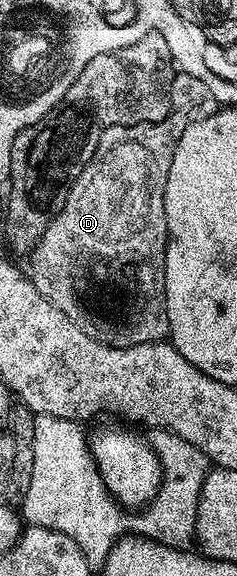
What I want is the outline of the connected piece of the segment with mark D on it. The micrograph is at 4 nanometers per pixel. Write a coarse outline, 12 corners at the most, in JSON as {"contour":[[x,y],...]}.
{"contour":[[192,119],[106,128],[31,249],[29,278],[89,338],[168,339],[165,182]]}

